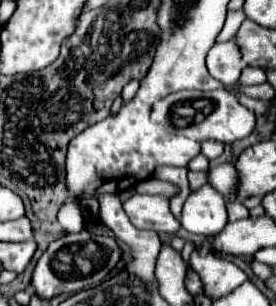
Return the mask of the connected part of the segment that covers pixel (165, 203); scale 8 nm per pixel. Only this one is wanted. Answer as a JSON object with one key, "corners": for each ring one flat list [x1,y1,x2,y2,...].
{"corners":[[134,194,124,202,124,212,130,222,142,230,154,230,158,234,176,234,180,222,170,212,170,198,152,194]]}

